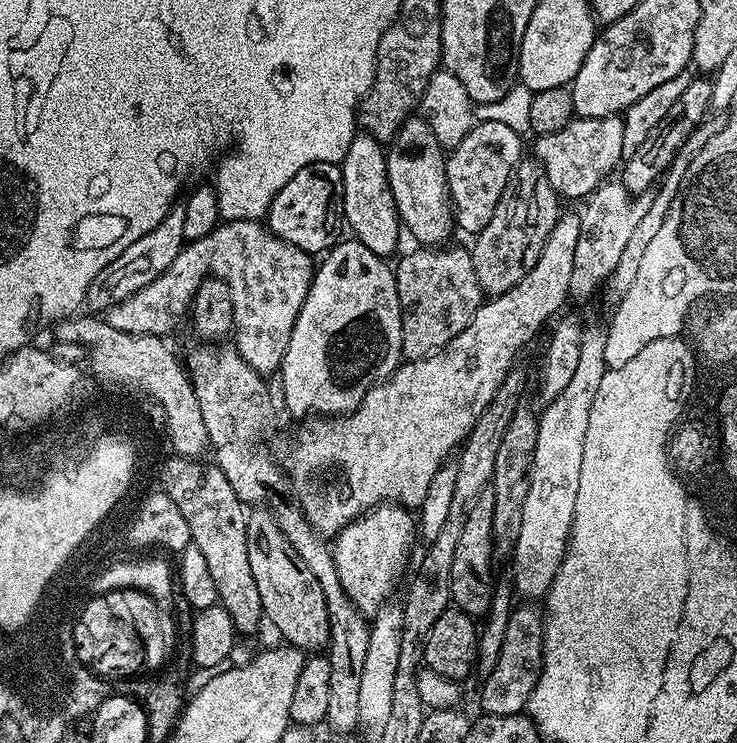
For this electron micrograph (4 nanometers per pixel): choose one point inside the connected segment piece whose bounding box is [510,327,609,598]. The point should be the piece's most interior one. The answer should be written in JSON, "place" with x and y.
{"place":[547,517]}

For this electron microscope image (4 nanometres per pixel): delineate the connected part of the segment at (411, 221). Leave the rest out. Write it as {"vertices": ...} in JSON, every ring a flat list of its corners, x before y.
{"vertices":[[413,114,396,132,395,140,387,149,388,181,394,194,401,225,420,246,440,246,454,232,454,209,448,194,448,166,446,150,434,138,423,115]]}

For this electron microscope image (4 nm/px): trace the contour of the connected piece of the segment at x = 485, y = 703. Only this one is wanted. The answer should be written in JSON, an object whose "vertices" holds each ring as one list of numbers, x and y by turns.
{"vertices":[[524,602,521,608,516,606,511,609,497,665,492,673,483,677,484,689,480,692,480,704,487,715,515,716,523,713,536,688,540,668,544,665,544,616,541,609,539,612,532,604,535,603]]}

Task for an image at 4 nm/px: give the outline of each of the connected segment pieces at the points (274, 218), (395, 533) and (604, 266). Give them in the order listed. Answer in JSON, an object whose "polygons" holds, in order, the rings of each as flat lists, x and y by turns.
{"polygons":[[[339,163,311,164,302,170,298,170,298,174,294,174,294,178,290,178,290,182,286,182,286,186,282,186,282,190,278,190,278,194,273,198,266,215,267,228,278,238,298,246,303,252,309,254,327,253,328,249,337,243,338,235,336,236,336,231,339,230,340,224,342,228,344,214,343,173,343,167]],[[385,502,335,533,331,550,334,566,338,570,338,582,342,582,346,598,354,602,365,618,373,617,383,604,393,599,392,591,400,580,400,571,408,560,408,547,417,532,417,521,409,509,395,502]],[[605,182,587,197,584,212,579,213,578,247,574,249,574,271,570,274,570,296,574,301,588,300,600,287,609,283,609,277,618,266,622,250,634,233,646,209,643,199,637,198,623,183]]]}

